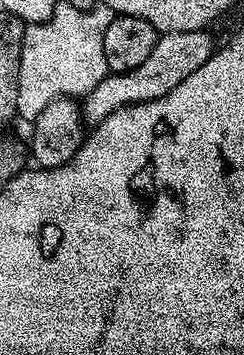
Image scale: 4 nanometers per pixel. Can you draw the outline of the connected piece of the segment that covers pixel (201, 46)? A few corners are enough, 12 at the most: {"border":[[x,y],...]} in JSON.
{"border":[[198,29],[156,36],[132,69],[82,98],[94,127],[126,105],[161,99],[215,54]]}

